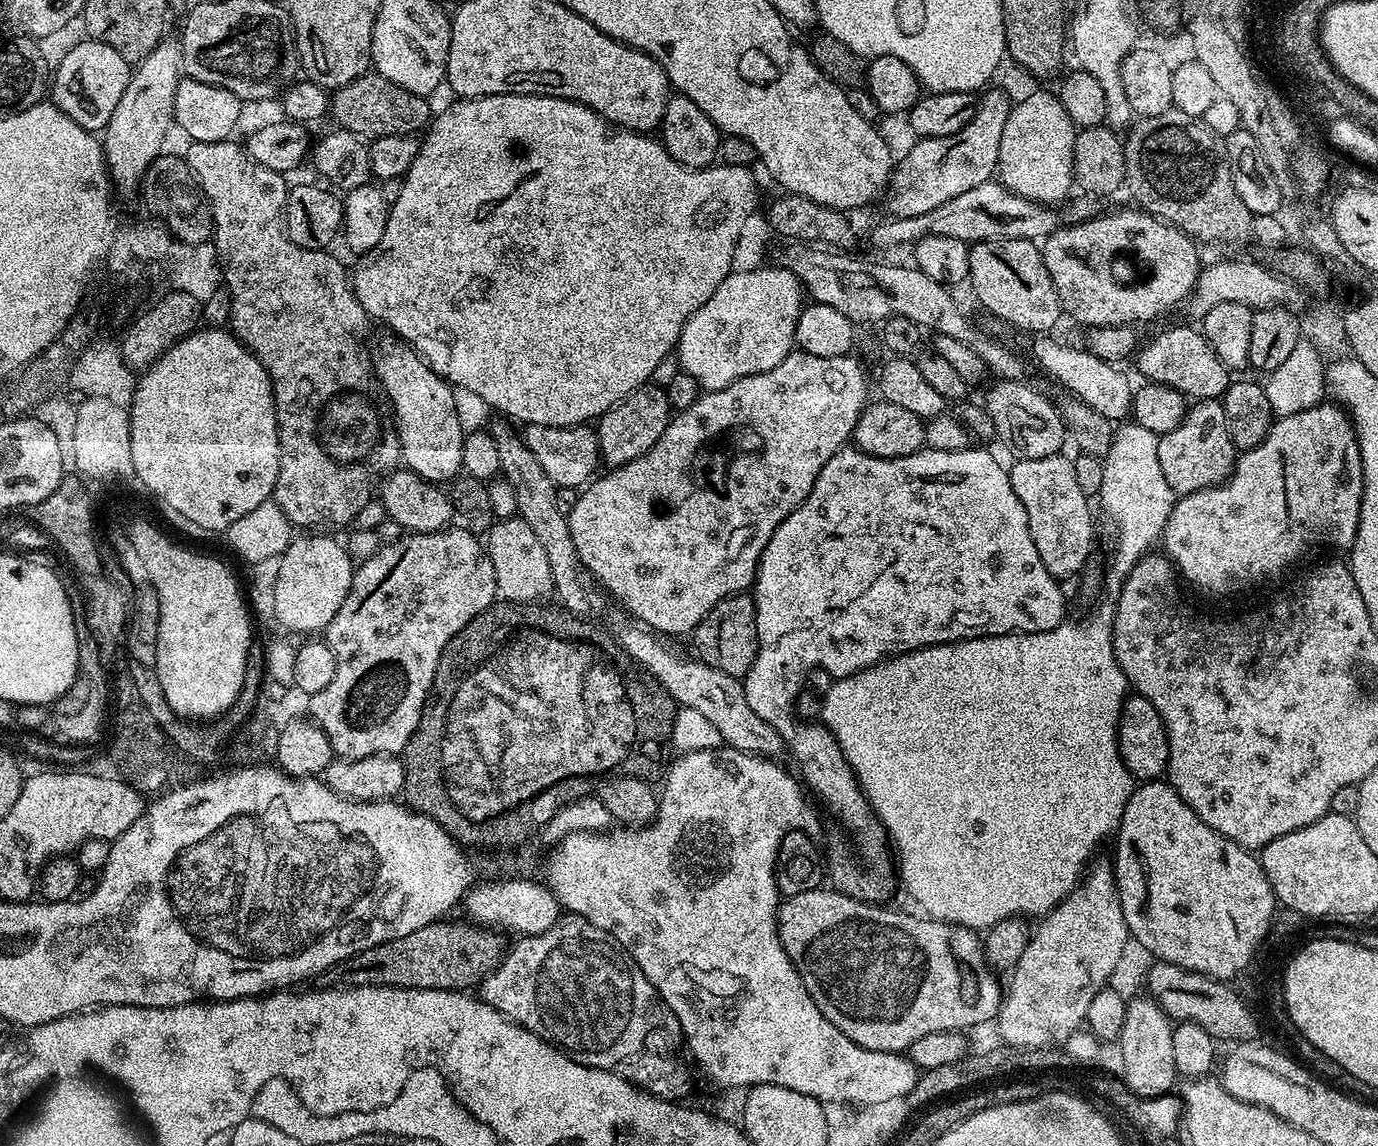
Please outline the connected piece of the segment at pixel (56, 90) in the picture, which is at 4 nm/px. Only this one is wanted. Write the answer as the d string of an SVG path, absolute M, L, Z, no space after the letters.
M84 38L84 41L81 44L74 45L61 58L60 65L54 68L54 75L50 80L51 103L55 104L58 110L62 110L62 114L70 117L75 124L85 128L87 132L99 133L110 122L110 116L117 109L118 102L121 101L122 94L126 91L133 71L133 65L128 64L126 58L122 58L122 54L118 54L118 50L114 50L112 47L106 46L97 40Z

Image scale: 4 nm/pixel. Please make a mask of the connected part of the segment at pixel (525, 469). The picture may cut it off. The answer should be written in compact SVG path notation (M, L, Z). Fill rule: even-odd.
M511 423L508 424L491 425L490 431L498 450L498 462L503 479L508 480L510 486L514 486L514 494L518 497L518 515L526 522L526 526L530 526L530 530L534 530L538 542L542 542L542 550L546 550L552 586L555 595L560 595L560 600L564 603L561 605L573 614L588 614L584 612L592 608L592 590L587 585L590 573L578 558L578 550L574 546L574 540L570 538L567 515L558 510L557 487L546 474L546 470L538 466L534 454L530 454L530 450L524 445L523 435L517 429L515 432L511 428L513 427Z

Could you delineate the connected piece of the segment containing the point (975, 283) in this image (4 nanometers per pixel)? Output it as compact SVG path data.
M980 240L968 250L968 280L988 312L1031 334L1048 334L1062 318L1054 282L1046 270L1044 253L1030 240Z

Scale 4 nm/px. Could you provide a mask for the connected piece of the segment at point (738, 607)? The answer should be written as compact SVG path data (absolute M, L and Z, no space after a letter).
M737 594L718 602L708 611L706 618L702 618L702 622L692 629L691 640L696 647L695 655L705 664L714 666L714 670L722 670L722 674L743 678L754 666L758 650L755 599L748 594Z

